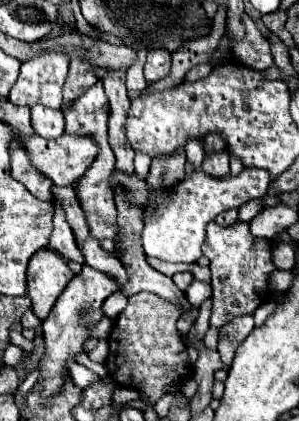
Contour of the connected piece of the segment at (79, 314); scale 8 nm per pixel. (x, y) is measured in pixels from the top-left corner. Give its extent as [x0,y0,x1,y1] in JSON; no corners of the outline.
[40,264,118,398]

